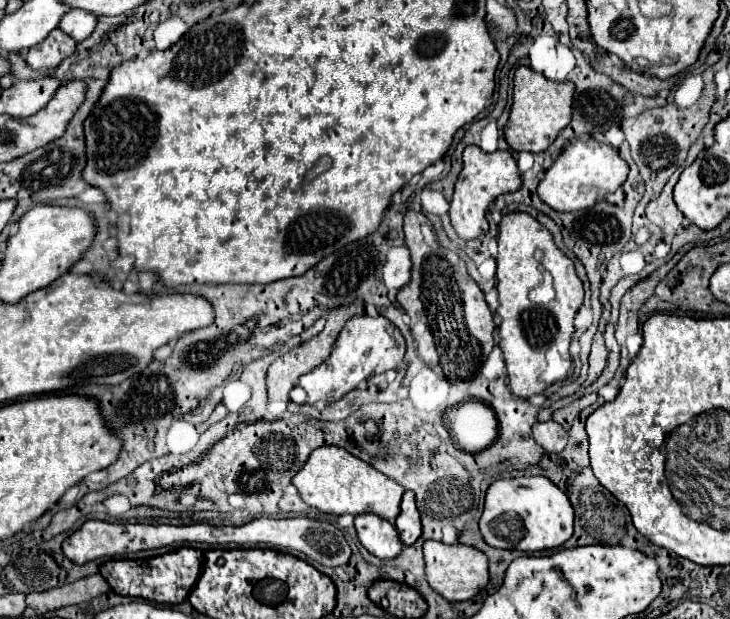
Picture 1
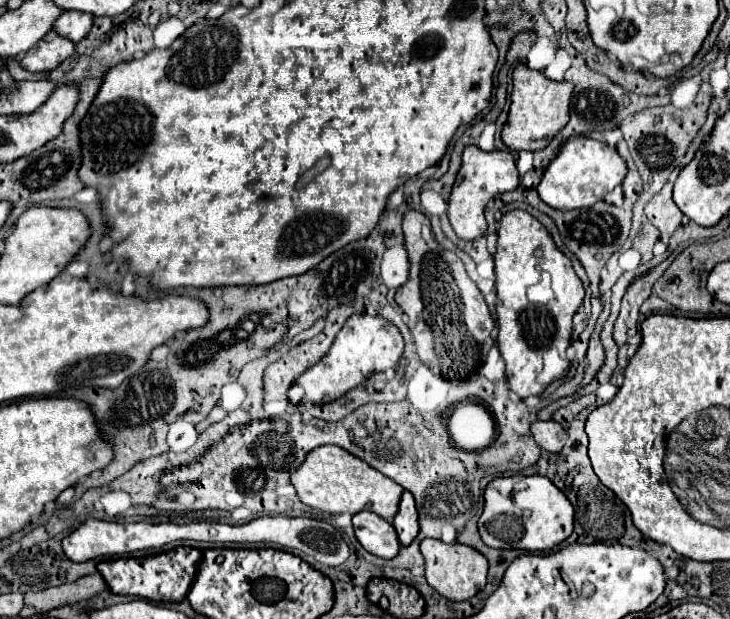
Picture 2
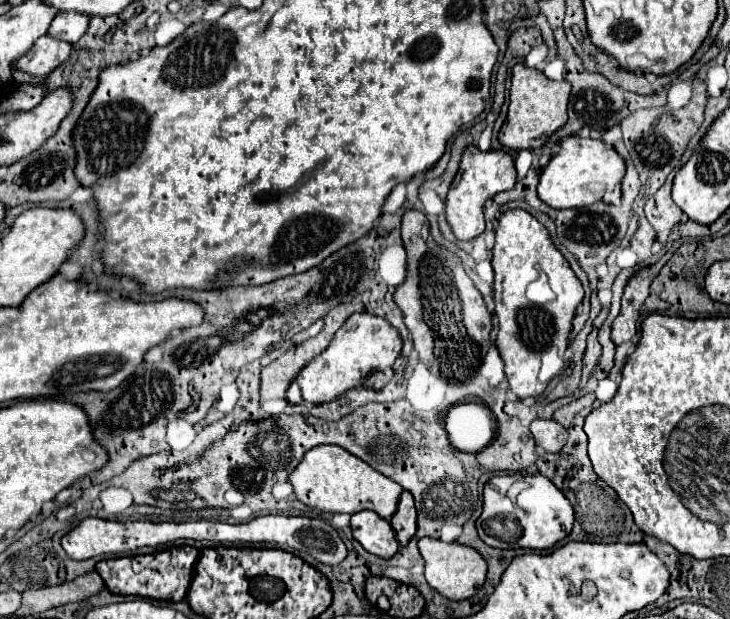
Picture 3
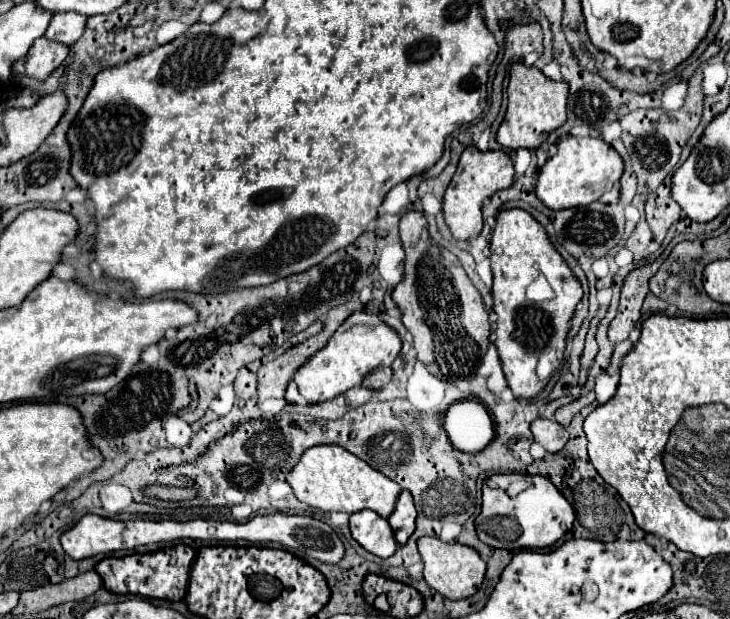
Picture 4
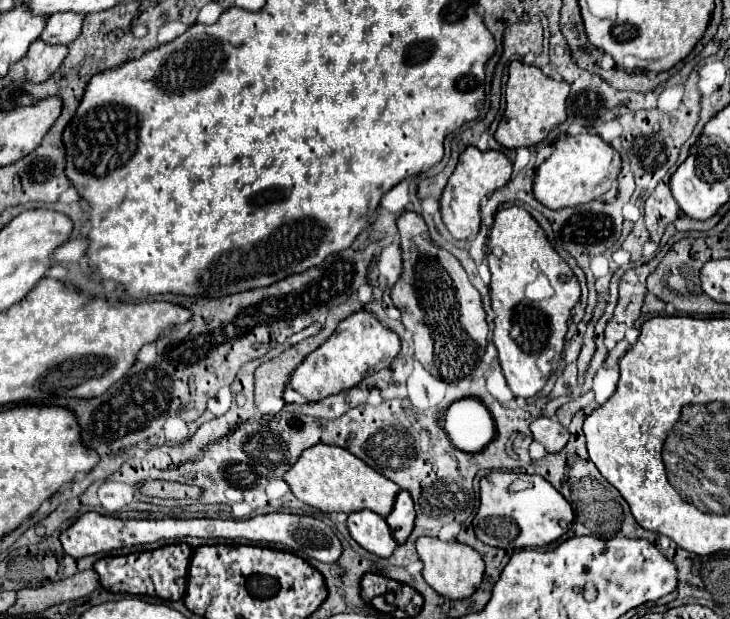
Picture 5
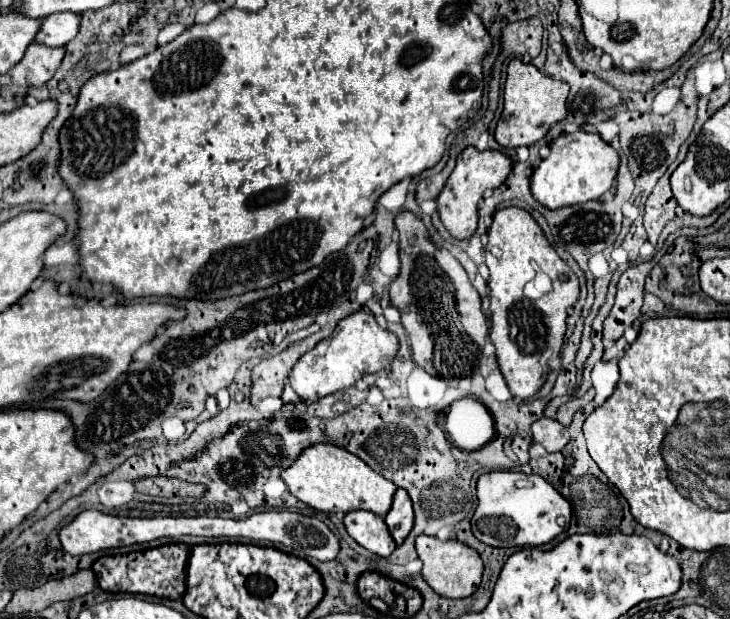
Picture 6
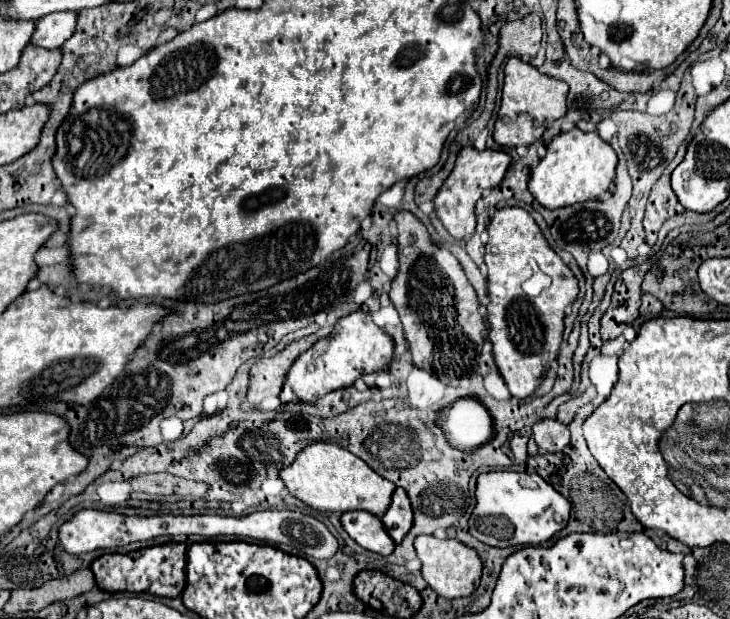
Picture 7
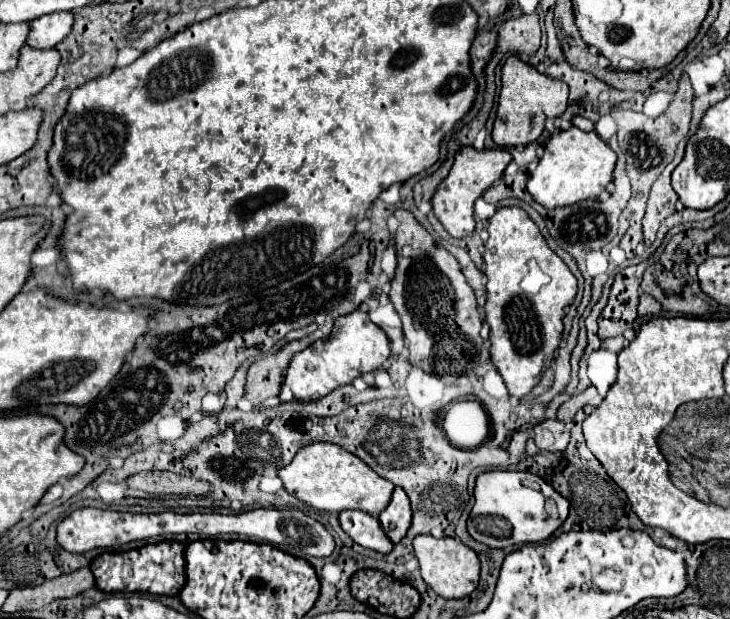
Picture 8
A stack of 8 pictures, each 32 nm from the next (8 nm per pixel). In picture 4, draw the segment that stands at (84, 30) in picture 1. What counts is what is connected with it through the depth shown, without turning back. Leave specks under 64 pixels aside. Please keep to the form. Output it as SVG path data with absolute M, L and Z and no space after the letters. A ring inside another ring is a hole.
M76 12L54 14L48 28L46 28L46 32L44 32L44 38L70 46L84 32L84 24L86 24L86 16L80 16Z

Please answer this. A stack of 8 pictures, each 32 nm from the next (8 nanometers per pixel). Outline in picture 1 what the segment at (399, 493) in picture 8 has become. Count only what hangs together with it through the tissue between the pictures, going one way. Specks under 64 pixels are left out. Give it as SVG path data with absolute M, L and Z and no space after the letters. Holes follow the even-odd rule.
M406 490L404 496L402 496L400 514L398 514L394 526L396 526L404 546L410 546L410 544L414 544L420 538L420 532L422 532L420 514L416 510L416 500L414 500L414 494L410 490Z

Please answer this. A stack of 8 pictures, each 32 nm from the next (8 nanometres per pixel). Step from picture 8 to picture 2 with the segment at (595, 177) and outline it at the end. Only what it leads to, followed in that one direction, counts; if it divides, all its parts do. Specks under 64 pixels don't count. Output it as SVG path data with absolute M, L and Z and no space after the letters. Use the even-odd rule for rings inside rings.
M576 136L576 138L568 138L560 146L560 152L544 170L542 180L538 184L538 194L548 206L556 210L588 208L598 200L602 200L606 192L622 184L626 172L628 172L626 162L618 156L616 148L610 148L608 144L592 138Z

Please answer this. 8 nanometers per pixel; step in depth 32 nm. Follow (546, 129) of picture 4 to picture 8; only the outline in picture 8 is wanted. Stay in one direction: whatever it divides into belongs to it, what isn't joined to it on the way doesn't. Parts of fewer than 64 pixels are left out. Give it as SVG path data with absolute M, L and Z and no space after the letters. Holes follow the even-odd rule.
M510 56L502 66L502 90L496 108L496 120L492 128L492 140L498 146L516 146L534 142L542 130L546 118L556 118L566 110L568 88L554 78L548 78L534 70L530 64L522 62L518 56Z

